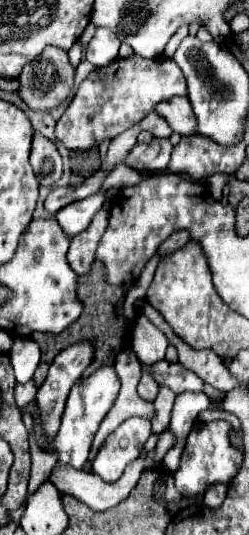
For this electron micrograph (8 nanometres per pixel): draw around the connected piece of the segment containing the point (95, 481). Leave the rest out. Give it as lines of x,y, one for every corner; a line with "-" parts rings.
168,431
160,433
160,439
158,439
156,449
154,449
154,451
150,451
150,453
146,455
146,459
142,457
142,459
134,461
132,465
128,465
128,469
124,471
124,477
120,477
120,479
118,479
118,481
114,481
114,483
100,481
100,479
98,479
94,473
90,473
88,469
76,471
76,469
56,469
56,467
54,467
52,475
50,475
50,481
58,487
58,491
60,491
60,493
74,495
76,499
80,499
82,503
86,503
86,505
88,505
90,509
94,509
94,511
106,511
106,509
110,509
110,507
114,507
114,505
118,505
124,497
128,497
128,493
134,489
136,481
140,479
140,473
142,473
144,469
154,469
154,467
158,467
158,463
160,463
160,461
162,461
162,457
164,457
164,451
168,451
172,445
174,445
174,443
172,443
172,435
170,435

